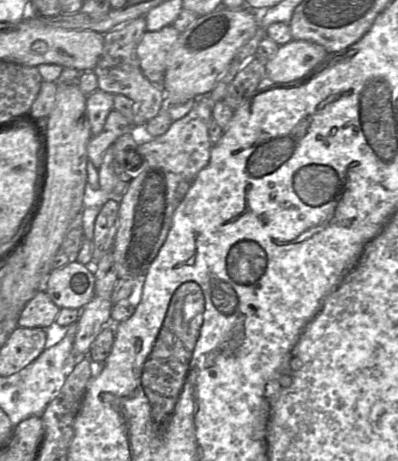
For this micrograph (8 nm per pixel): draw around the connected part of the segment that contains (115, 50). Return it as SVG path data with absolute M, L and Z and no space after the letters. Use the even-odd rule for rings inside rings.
M144 16L104 34L103 53L94 72L98 78L98 89L130 98L135 103L136 114L149 122L160 112L166 95L161 85L149 81L140 67L137 46L145 32L146 19Z

